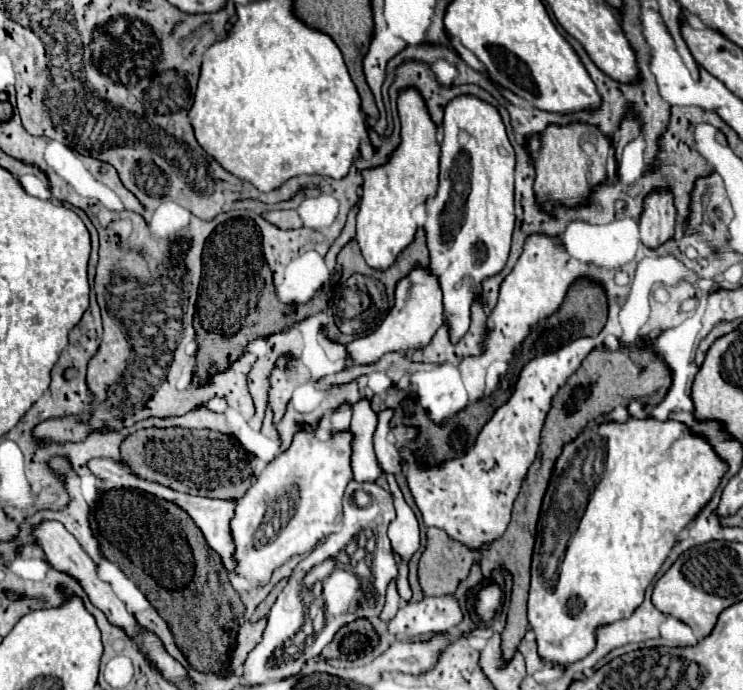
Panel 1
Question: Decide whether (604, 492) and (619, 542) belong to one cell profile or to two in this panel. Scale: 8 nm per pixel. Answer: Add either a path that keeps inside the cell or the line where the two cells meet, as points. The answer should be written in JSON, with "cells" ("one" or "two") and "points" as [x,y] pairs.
{"cells":"one","points":[[613,517]]}

